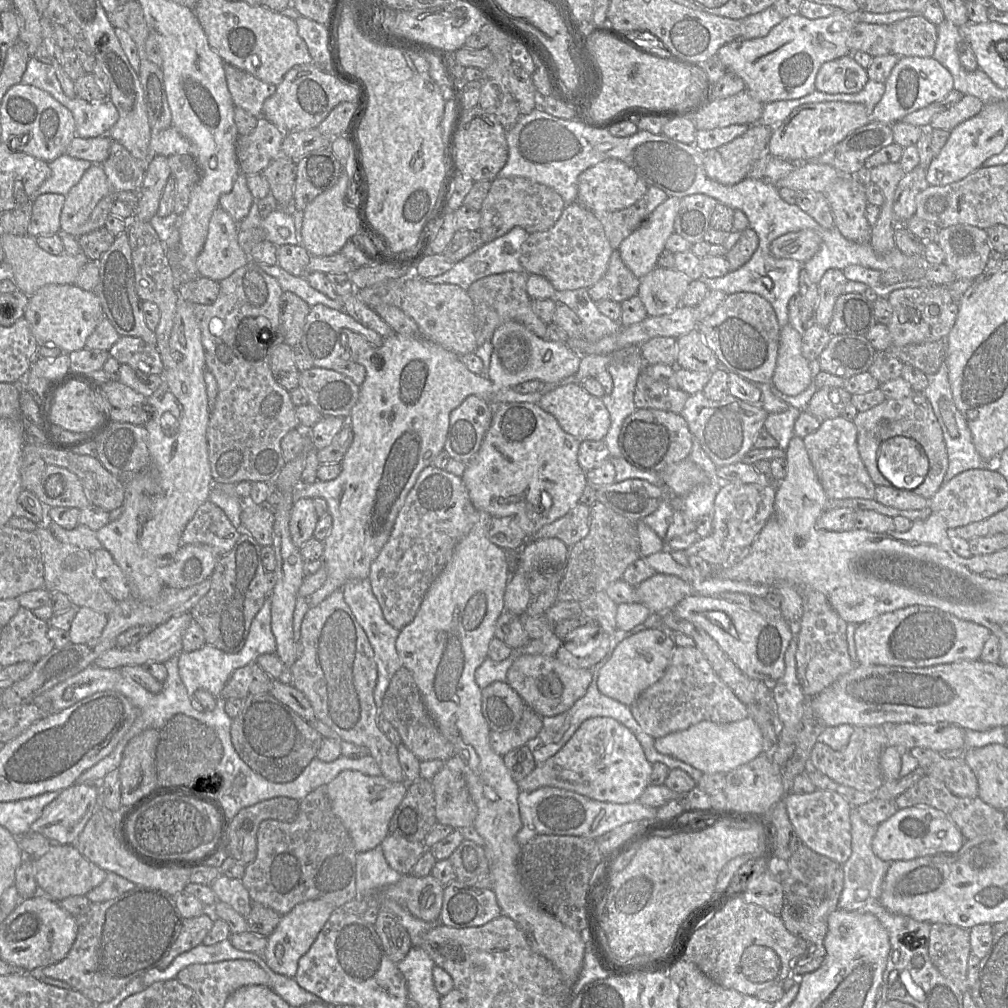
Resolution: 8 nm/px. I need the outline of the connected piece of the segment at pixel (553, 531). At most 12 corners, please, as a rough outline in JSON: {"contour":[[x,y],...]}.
{"contour":[[579,502],[528,541],[557,538],[572,547],[588,535],[590,507]]}

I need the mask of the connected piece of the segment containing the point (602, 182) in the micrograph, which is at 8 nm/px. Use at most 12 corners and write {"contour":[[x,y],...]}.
{"contour":[[609,158],[577,179],[577,202],[590,211],[627,208],[646,182]]}

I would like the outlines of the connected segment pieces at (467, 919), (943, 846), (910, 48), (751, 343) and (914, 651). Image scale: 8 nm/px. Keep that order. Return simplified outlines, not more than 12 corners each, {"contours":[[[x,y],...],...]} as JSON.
{"contours":[[[444,887],[442,925],[477,927],[501,915],[492,889]],[[899,809],[871,847],[893,862],[955,853],[964,842],[945,813]],[[923,15],[889,27],[893,54],[932,57],[937,26]],[[728,294],[698,330],[719,364],[772,383],[781,329],[765,298]],[[908,606],[857,624],[856,664],[979,660],[988,628]]]}

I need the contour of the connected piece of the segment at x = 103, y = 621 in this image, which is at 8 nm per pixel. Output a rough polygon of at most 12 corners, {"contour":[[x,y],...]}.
{"contour":[[77,608],[70,643],[86,644],[99,638],[107,615]]}

